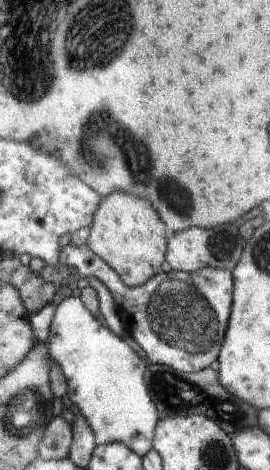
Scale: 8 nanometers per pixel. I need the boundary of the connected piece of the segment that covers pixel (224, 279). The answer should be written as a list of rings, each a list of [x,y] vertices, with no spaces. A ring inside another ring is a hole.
[[[87,244],[65,246],[58,265],[75,266],[83,278],[101,280],[111,292],[124,327],[125,336],[133,337],[143,356],[151,363],[169,366],[180,373],[199,372],[217,360],[223,344],[233,282],[227,269],[204,268],[197,272],[171,271],[157,274],[144,285],[127,286],[119,274]]]

